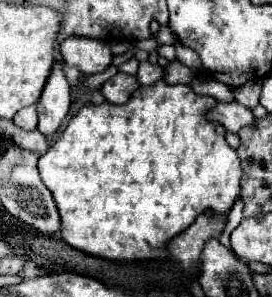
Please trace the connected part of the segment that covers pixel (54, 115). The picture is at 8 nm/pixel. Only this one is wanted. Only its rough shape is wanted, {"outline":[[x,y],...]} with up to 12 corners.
{"outline":[[53,66],[37,102],[37,130],[51,140],[71,108],[71,86]]}

